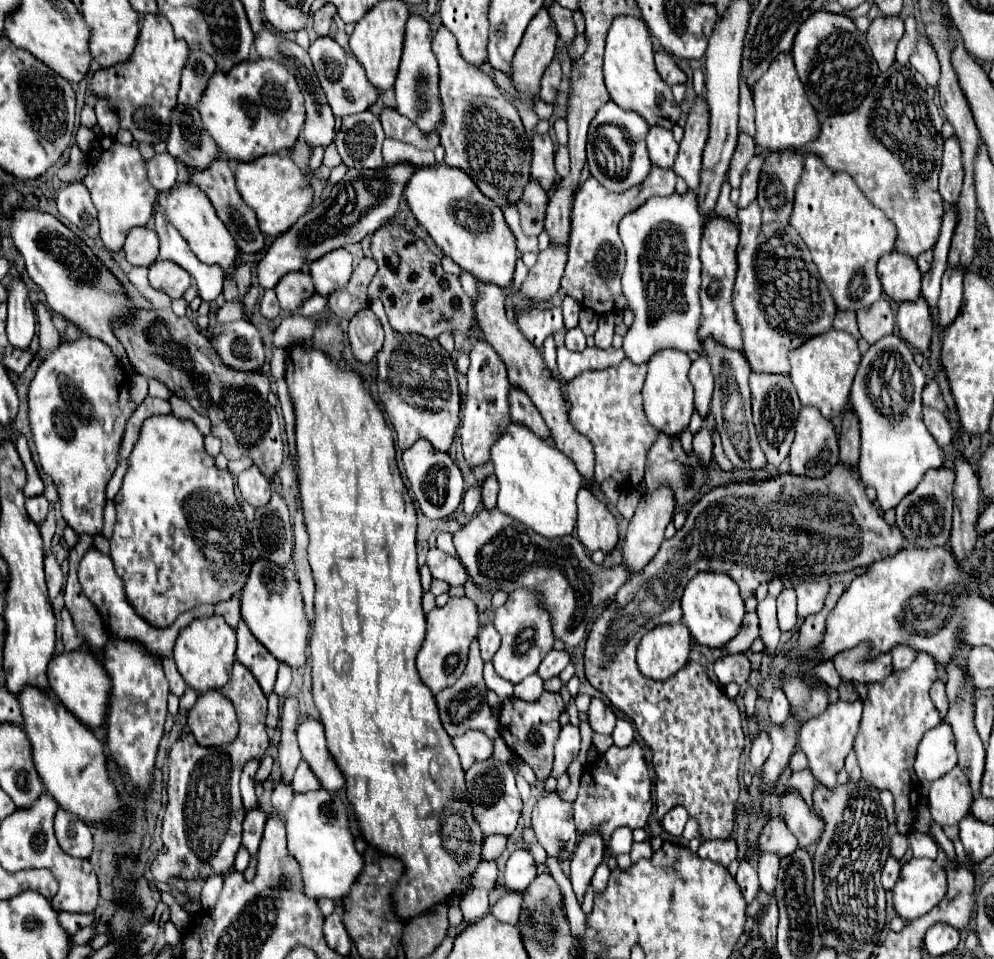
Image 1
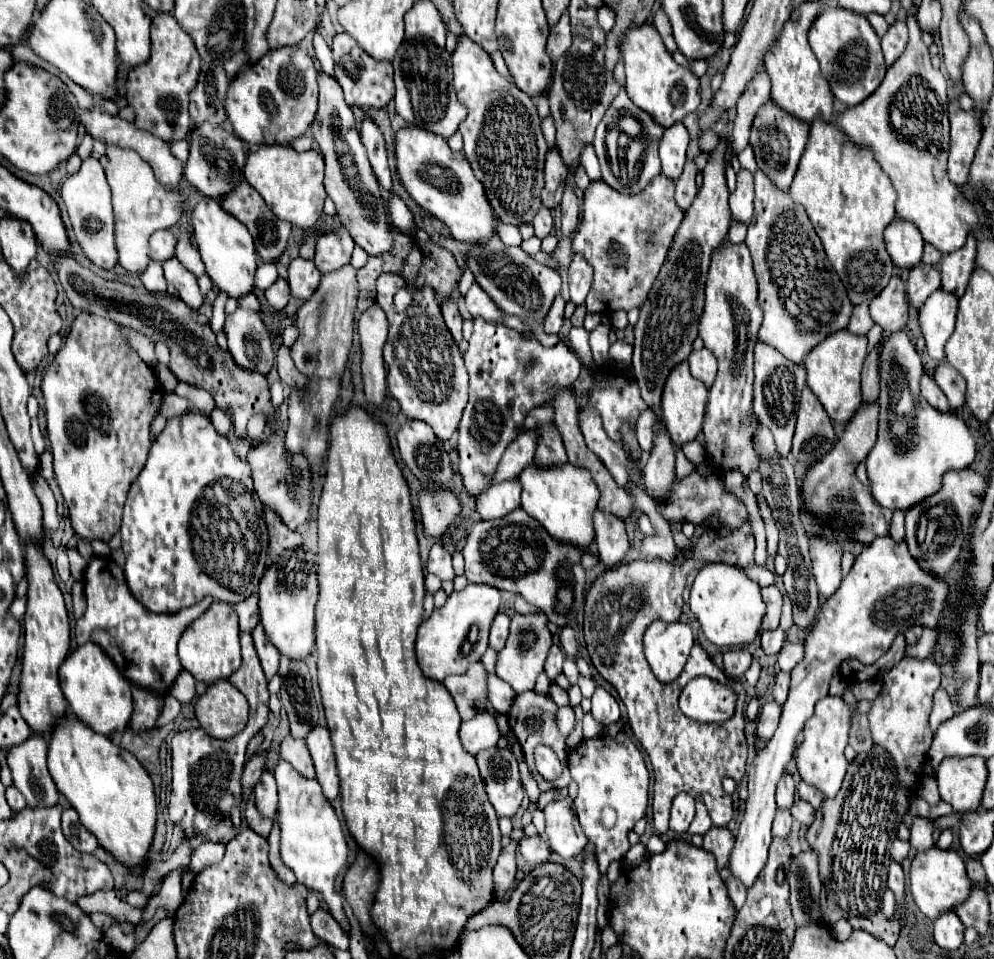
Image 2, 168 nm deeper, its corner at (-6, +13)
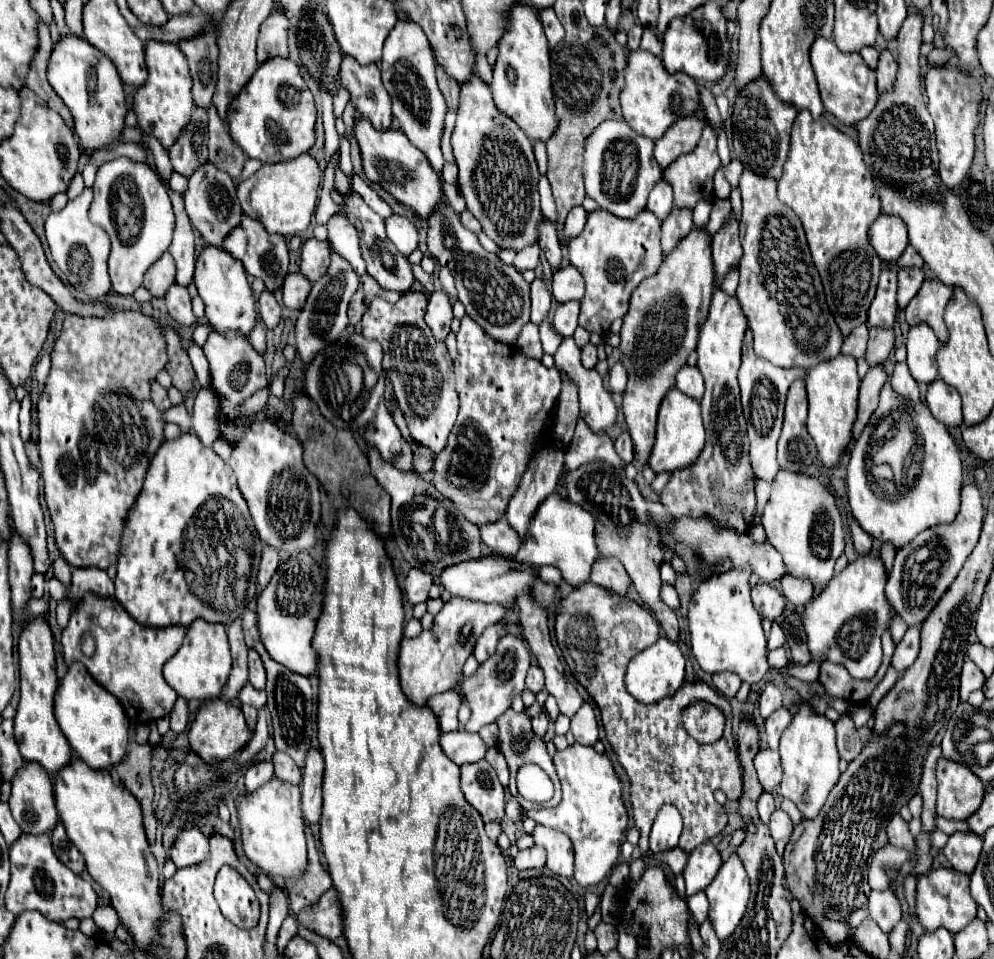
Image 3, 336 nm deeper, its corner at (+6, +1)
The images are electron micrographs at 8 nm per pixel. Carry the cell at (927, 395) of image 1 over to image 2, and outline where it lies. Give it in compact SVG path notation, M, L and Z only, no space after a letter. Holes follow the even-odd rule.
M947 361L939 363L939 367L935 369L933 379L941 387L941 391L947 395L949 407L953 411L957 411L965 405L965 379Z

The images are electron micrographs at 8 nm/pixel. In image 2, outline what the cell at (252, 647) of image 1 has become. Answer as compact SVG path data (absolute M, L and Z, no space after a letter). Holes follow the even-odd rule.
M261 623L253 629L253 641L255 641L255 649L257 649L257 655L259 655L259 659L261 659L261 667L263 667L263 671L265 671L265 677L271 679L271 677L277 673L277 669L279 669L279 651L277 651L277 647L267 639Z

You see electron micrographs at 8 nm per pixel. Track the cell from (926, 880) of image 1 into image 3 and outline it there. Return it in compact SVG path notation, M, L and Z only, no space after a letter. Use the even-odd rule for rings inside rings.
M933 867L929 873L917 877L917 893L915 893L915 919L927 931L933 933L939 927L949 929L951 933L959 933L967 923L971 923L977 915L977 903L969 893L969 877L955 869Z

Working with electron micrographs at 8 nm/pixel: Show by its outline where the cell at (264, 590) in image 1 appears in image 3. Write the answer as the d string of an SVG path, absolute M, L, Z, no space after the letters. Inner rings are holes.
M309 553L289 555L257 597L257 629L267 653L273 661L299 675L315 673L315 651L311 647L311 637L323 599L321 569L321 563L315 561Z

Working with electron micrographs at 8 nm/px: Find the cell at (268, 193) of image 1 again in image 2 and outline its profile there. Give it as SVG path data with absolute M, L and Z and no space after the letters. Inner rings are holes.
M259 147L247 157L245 179L279 219L309 231L321 217L323 201L327 197L323 189L323 169L323 155L315 149L297 153L291 147Z

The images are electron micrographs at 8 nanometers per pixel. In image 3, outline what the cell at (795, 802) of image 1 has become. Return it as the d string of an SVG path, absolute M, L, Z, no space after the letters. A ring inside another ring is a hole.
M777 809L773 815L771 815L771 821L769 821L769 831L771 831L771 837L775 841L787 841L793 833L793 823L789 819L789 815L783 811L783 809Z

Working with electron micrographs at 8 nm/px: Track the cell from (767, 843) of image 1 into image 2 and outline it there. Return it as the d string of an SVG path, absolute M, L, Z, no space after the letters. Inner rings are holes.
M785 771L777 783L777 805L783 809L791 809L793 795L795 795L795 779L791 773Z

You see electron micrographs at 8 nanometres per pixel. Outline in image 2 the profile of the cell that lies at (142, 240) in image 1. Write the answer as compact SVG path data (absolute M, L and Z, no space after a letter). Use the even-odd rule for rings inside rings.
M155 231L151 235L151 259L153 261L167 261L175 255L175 235L171 231Z

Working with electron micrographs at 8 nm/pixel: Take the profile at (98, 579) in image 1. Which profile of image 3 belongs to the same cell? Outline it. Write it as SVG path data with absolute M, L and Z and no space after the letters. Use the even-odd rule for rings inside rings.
M85 593L77 609L71 613L67 627L63 629L61 645L67 665L81 661L93 679L119 699L133 723L147 723L169 715L177 699L177 693L165 681L161 667L169 657L177 653L185 639L185 631L187 627L143 627L135 623L127 611L123 611L117 599ZM85 635L95 639L93 657L85 657L81 653L81 641Z

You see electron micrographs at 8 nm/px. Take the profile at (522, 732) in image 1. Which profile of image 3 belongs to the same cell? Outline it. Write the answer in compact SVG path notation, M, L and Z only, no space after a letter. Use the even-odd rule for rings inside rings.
M507 709L507 711L505 711L495 723L499 725L499 743L497 743L497 747L501 749L501 753L505 755L507 763L509 763L509 769L511 769L511 777L513 777L513 781L515 781L517 769L519 769L523 763L537 763L537 765L539 765L539 767L541 767L541 769L553 779L553 783L555 783L555 795L553 795L547 803L543 803L543 805L537 805L537 803L525 801L525 799L519 795L515 783L509 783L509 791L511 791L511 795L521 803L521 807L523 807L525 811L531 811L531 809L537 809L537 807L553 807L553 805L557 805L559 799L561 799L561 783L559 783L559 777L557 777L557 773L555 773L555 767L553 767L553 763L551 763L551 757L549 757L549 753L547 753L545 741L543 741L541 737L537 737L537 735L531 731L531 717L529 717L525 711L517 713L517 711L513 711L513 709Z

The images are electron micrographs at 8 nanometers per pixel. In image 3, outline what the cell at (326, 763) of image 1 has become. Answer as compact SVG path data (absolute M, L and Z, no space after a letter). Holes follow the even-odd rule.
M309 749L303 767L303 799L301 811L309 823L317 823L321 817L321 781L323 781L323 757L319 749Z

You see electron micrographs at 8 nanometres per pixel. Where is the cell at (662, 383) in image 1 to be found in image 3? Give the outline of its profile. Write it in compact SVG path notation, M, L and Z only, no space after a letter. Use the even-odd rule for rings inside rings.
M673 387L659 407L657 437L655 437L655 445L653 445L653 451L651 451L649 467L657 473L683 469L697 459L699 451L703 449L703 443L705 443L705 429L703 429L703 421L701 421L699 401L689 399L687 395L683 395L681 391L677 391Z

